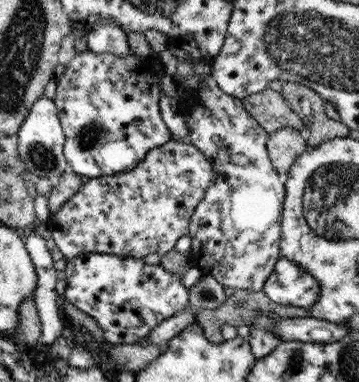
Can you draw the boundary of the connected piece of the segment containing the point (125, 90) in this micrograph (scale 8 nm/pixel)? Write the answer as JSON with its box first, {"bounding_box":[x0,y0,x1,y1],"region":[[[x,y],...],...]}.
{"bounding_box":[53,49,173,178],"region":[[[89,49],[77,53],[56,82],[56,95],[53,99],[65,136],[64,156],[70,171],[89,178],[128,172],[144,160],[150,149],[165,145],[173,139],[159,109],[159,98],[163,94],[161,78],[164,75],[158,52],[148,57],[139,57],[132,49],[124,57],[114,53],[92,53]]]}

